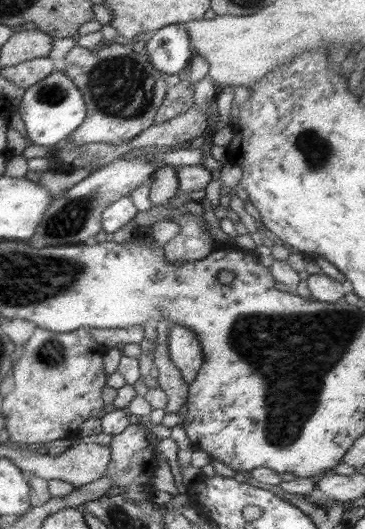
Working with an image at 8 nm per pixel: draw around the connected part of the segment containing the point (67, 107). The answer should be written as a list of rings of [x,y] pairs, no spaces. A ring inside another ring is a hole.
[[[53,70],[46,78],[25,89],[17,111],[24,123],[26,139],[36,146],[61,145],[86,117],[86,106],[80,96],[80,90],[61,70]]]

